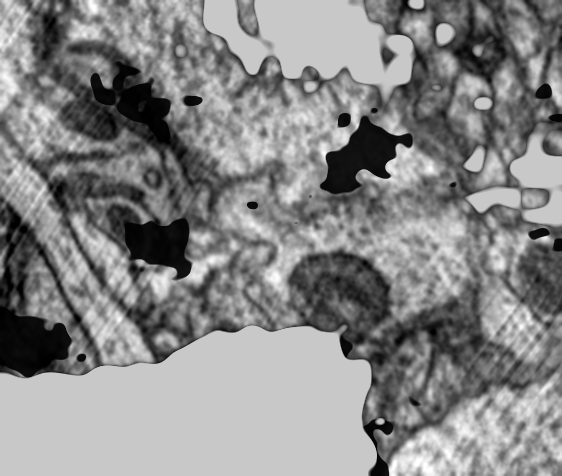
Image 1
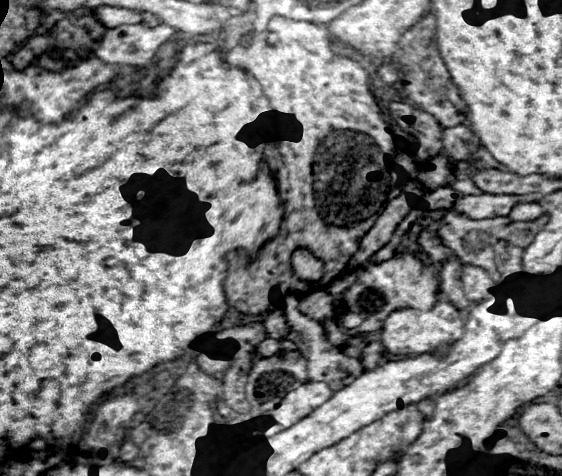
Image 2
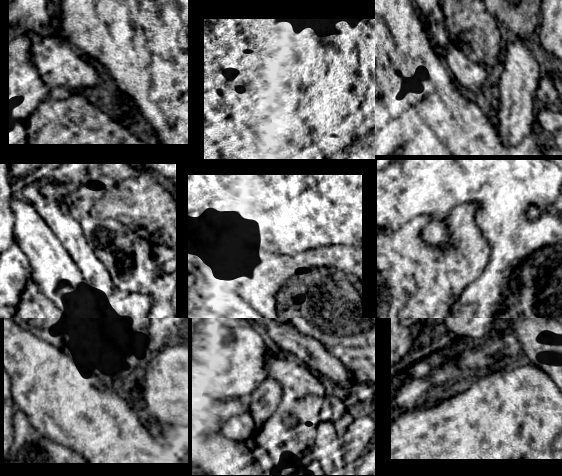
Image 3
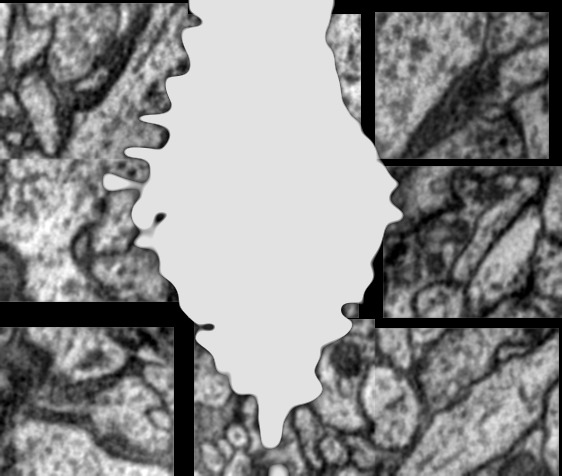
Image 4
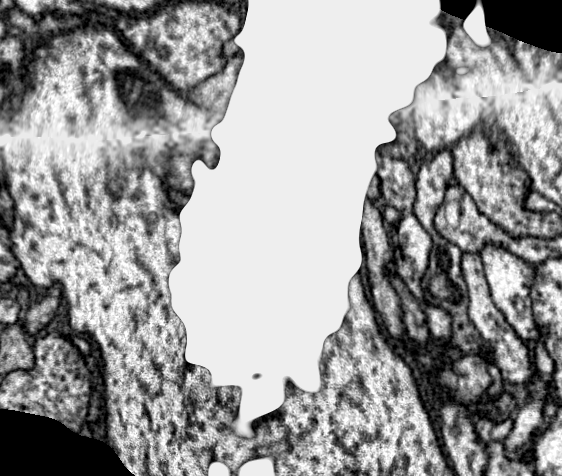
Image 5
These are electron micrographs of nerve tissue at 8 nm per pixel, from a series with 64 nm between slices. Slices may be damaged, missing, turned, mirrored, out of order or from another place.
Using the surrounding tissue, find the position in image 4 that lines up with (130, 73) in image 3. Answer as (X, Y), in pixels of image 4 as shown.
(428, 81)

